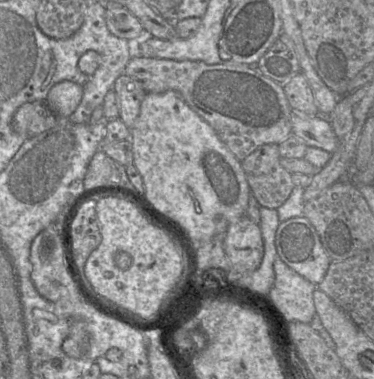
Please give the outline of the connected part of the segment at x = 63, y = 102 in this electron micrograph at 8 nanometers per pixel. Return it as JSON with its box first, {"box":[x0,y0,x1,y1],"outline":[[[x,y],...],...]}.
{"box":[47,81,83,118],"outline":[[[71,81],[55,84],[47,94],[47,107],[59,118],[68,118],[79,105],[83,86]]]}

